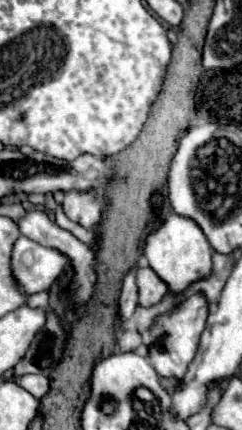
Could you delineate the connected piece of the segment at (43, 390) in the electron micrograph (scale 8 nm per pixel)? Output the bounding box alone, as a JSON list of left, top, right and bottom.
[18,375,50,399]

